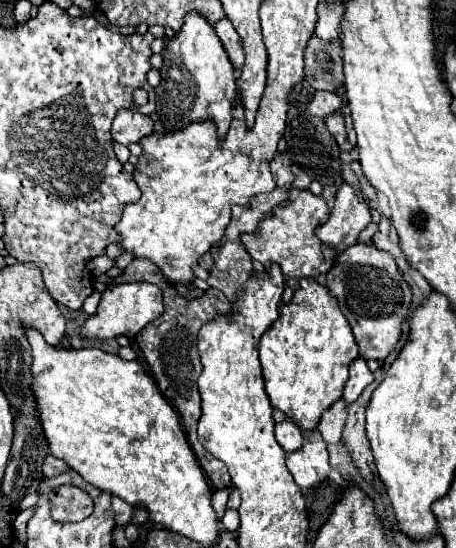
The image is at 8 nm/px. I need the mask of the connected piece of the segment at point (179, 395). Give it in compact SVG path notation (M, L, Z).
M133 259L127 265L125 273L121 277L113 279L111 285L115 285L115 283L131 283L131 281L149 281L149 283L159 283L161 285L165 311L163 311L163 315L159 319L145 325L137 333L135 341L137 341L139 349L143 351L149 367L151 367L151 373L153 373L153 379L157 383L159 391L163 393L163 397L179 413L181 425L183 425L185 435L187 435L187 441L189 441L201 469L209 477L213 491L231 487L231 477L229 477L229 471L225 469L225 465L219 459L215 459L209 451L205 451L203 445L197 439L197 421L201 417L201 397L199 397L199 391L197 391L197 379L201 375L201 361L199 361L199 353L197 353L197 331L201 329L201 325L215 319L219 313L227 313L231 303L217 289L207 289L199 299L183 299L181 295L177 295L175 287L169 285L169 281L165 281L165 277L161 277L161 273L157 273L157 265L153 265L151 261Z

